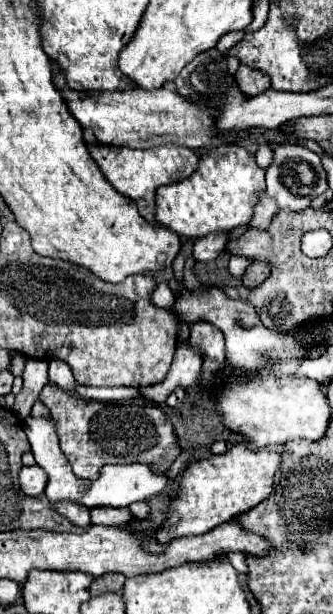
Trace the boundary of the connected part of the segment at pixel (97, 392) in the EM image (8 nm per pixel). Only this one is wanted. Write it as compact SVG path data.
M79 387L79 395L93 401L117 401L141 397L139 389L133 387Z

